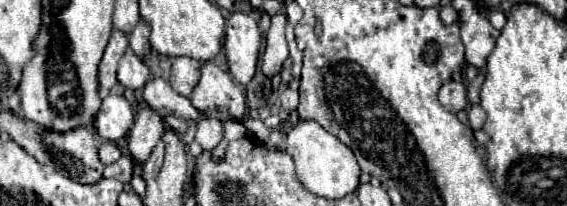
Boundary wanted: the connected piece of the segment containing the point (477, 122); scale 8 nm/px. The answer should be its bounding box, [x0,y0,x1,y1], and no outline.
[467,105,485,129]

